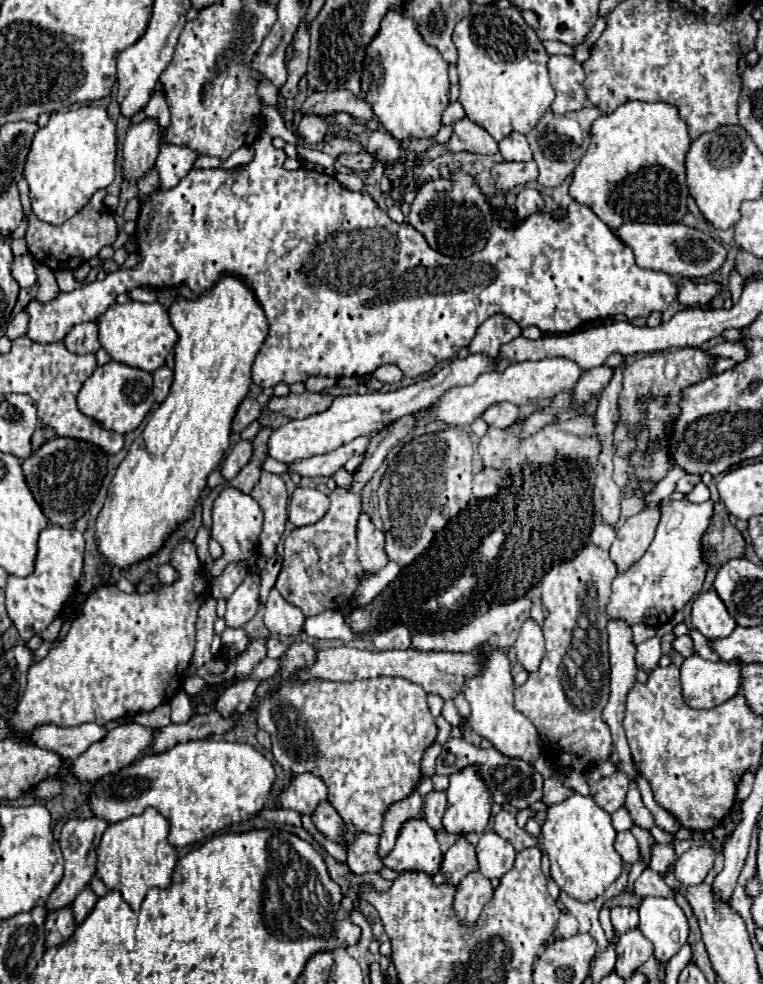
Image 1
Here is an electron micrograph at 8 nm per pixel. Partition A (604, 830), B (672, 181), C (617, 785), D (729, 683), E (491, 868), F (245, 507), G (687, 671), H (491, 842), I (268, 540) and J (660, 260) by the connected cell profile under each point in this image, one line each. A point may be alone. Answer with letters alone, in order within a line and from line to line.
A
B
C
D G
E H
F
I
J

